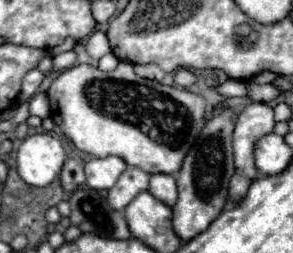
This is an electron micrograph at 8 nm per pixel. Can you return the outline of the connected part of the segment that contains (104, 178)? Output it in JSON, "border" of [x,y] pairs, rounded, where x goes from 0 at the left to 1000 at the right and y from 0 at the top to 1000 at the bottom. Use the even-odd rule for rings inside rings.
{"border":[[[406,617],[317,625],[290,648],[297,727],[324,751],[372,751],[427,664],[433,664],[433,640]]]}

